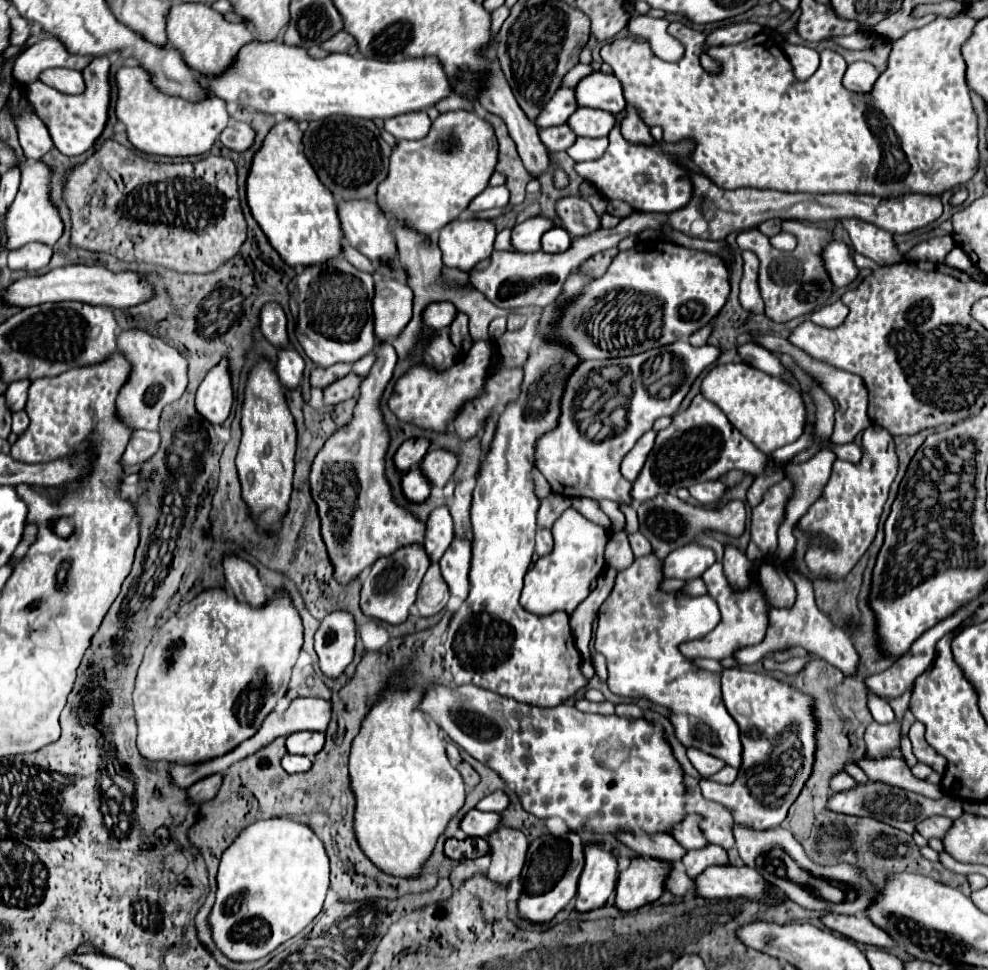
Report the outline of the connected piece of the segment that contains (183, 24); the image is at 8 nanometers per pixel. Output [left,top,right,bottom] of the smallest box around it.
[167,3,253,77]

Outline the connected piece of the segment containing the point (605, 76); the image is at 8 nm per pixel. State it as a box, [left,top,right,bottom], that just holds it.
[577,73,625,115]

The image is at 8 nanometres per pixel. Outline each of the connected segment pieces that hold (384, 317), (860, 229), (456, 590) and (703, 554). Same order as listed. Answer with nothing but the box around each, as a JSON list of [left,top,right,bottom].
[[373,279,413,343],[843,219,903,265],[439,539,471,599],[663,543,715,579]]

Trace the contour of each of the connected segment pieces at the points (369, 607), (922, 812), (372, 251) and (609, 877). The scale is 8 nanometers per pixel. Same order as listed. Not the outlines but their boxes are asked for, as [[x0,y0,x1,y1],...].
[[361,545,429,625],[827,781,963,833],[337,201,395,265],[577,843,617,911]]

